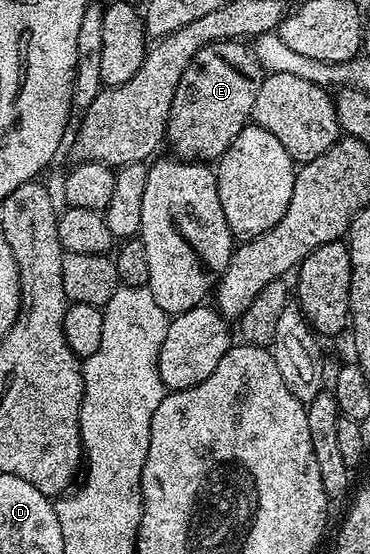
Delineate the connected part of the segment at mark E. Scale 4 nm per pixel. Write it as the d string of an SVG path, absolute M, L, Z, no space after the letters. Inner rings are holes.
M234 40L215 41L197 51L197 55L185 67L185 75L181 75L181 83L177 83L177 95L173 95L173 107L167 120L166 144L176 158L200 163L215 163L237 139L237 135L251 121L253 99L257 99L259 84L264 79L264 72L255 59L255 54L243 43Z

